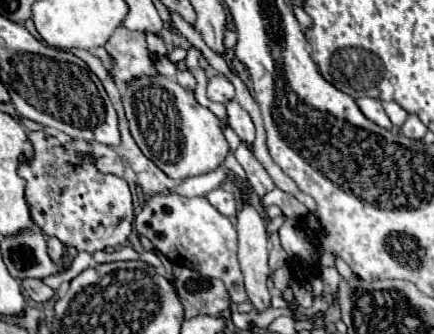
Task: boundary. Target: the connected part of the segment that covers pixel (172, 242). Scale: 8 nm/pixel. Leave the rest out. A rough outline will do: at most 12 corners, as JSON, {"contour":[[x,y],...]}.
{"contour":[[155,194],[135,216],[169,262],[249,300],[237,230],[207,198]]}

